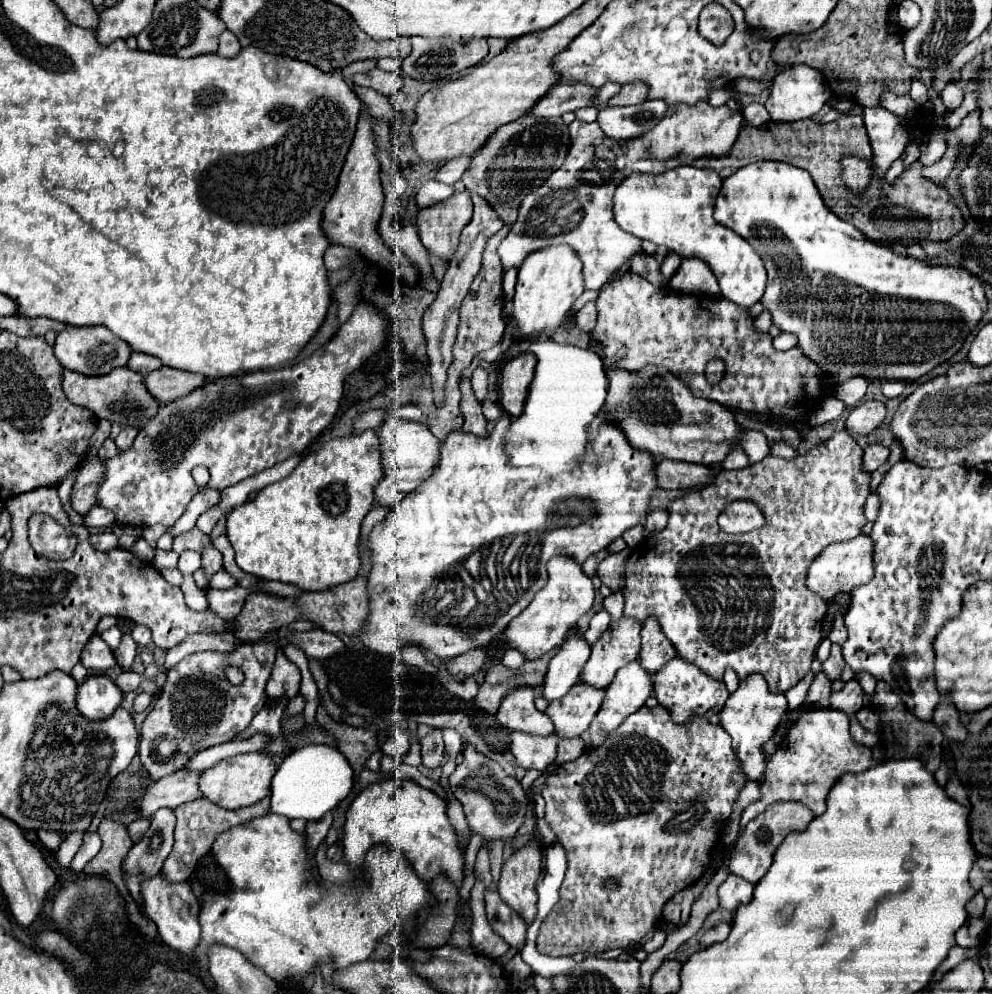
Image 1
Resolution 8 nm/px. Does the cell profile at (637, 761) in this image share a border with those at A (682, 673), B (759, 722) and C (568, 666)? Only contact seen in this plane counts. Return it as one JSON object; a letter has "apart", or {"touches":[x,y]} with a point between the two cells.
{"A":{"touches":[677,721]},"B":{"touches":[733,751]},"C":"apart"}

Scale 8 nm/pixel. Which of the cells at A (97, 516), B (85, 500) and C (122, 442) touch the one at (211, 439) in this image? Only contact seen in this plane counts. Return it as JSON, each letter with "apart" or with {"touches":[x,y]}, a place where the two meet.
{"A":{"touches":[109,510]},"B":{"touches":[98,482]},"C":{"touches":[132,442]}}

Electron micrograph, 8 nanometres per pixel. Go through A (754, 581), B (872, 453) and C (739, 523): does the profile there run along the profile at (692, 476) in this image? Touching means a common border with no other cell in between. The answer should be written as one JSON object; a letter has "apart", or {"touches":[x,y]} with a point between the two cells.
{"A":{"touches":[701,487]},"B":"apart","C":"apart"}

